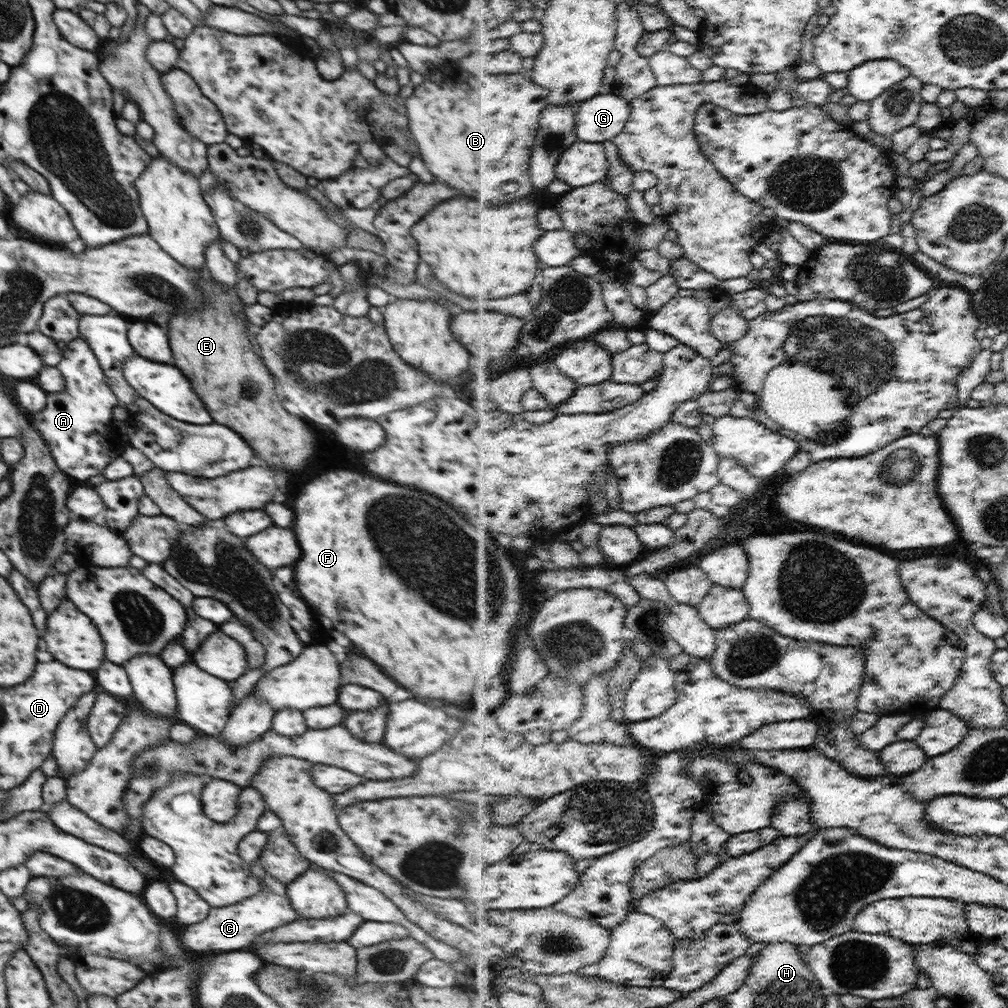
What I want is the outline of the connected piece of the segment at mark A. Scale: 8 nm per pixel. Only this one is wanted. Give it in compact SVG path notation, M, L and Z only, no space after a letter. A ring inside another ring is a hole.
M80 337L67 343L57 369L64 377L65 389L49 393L44 410L29 414L36 431L45 440L58 468L69 478L88 480L102 474L107 464L121 457L113 426L113 408L119 400L112 392L96 355Z

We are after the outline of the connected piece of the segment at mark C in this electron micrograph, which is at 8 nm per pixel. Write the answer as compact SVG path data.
M265 876L261 879L263 886L255 895L242 900L232 906L222 906L222 908L212 908L204 921L197 922L194 926L186 926L182 932L180 942L188 948L188 952L210 952L210 950L240 950L246 944L260 938L260 934L274 930L276 926L284 926L300 919L300 915L292 909L290 899L287 895L287 885L280 882L273 876Z

